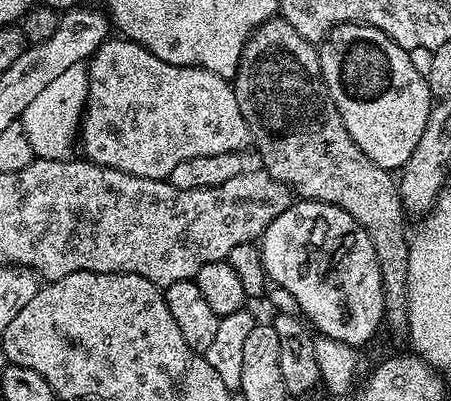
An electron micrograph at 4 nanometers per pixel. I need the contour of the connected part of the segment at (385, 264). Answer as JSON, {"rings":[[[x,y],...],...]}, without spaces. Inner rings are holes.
{"rings":[[[274,16],[265,21],[262,26],[254,30],[252,36],[247,40],[247,44],[241,53],[239,60],[239,68],[237,74],[232,78],[233,91],[235,92],[235,100],[239,100],[239,112],[243,112],[243,120],[247,120],[249,125],[249,136],[251,139],[252,149],[257,149],[257,154],[261,157],[260,165],[266,170],[272,178],[285,183],[290,187],[298,199],[308,200],[310,202],[326,202],[332,206],[338,206],[354,218],[355,221],[362,226],[367,232],[367,236],[371,240],[371,244],[375,248],[375,256],[379,260],[379,272],[383,280],[383,304],[385,305],[385,316],[383,319],[384,329],[390,330],[397,338],[402,340],[408,339],[409,336],[409,244],[411,241],[410,231],[405,231],[405,221],[407,215],[403,205],[403,199],[398,183],[395,181],[394,175],[390,171],[380,167],[369,159],[364,152],[355,144],[355,140],[351,138],[351,134],[344,127],[343,118],[339,114],[339,109],[332,102],[332,97],[326,91],[325,81],[321,75],[321,65],[319,64],[319,50],[316,45],[307,40],[303,40],[303,36],[299,36],[299,32],[295,32],[295,28],[291,28],[291,24],[287,24],[287,20],[280,16]]]}

